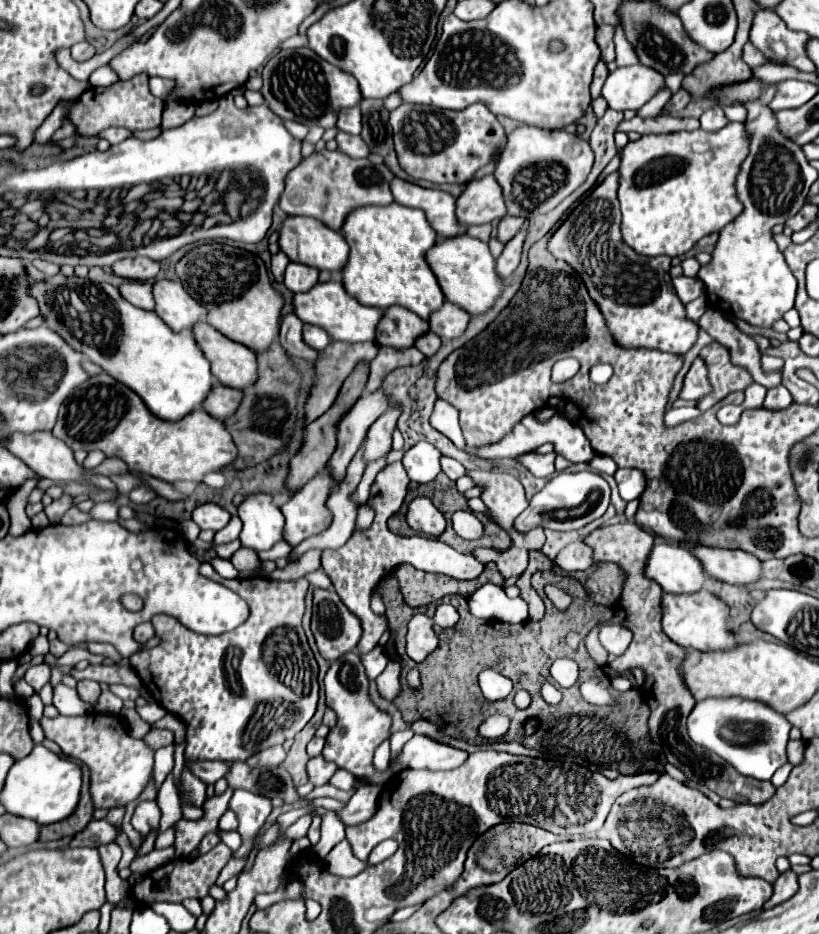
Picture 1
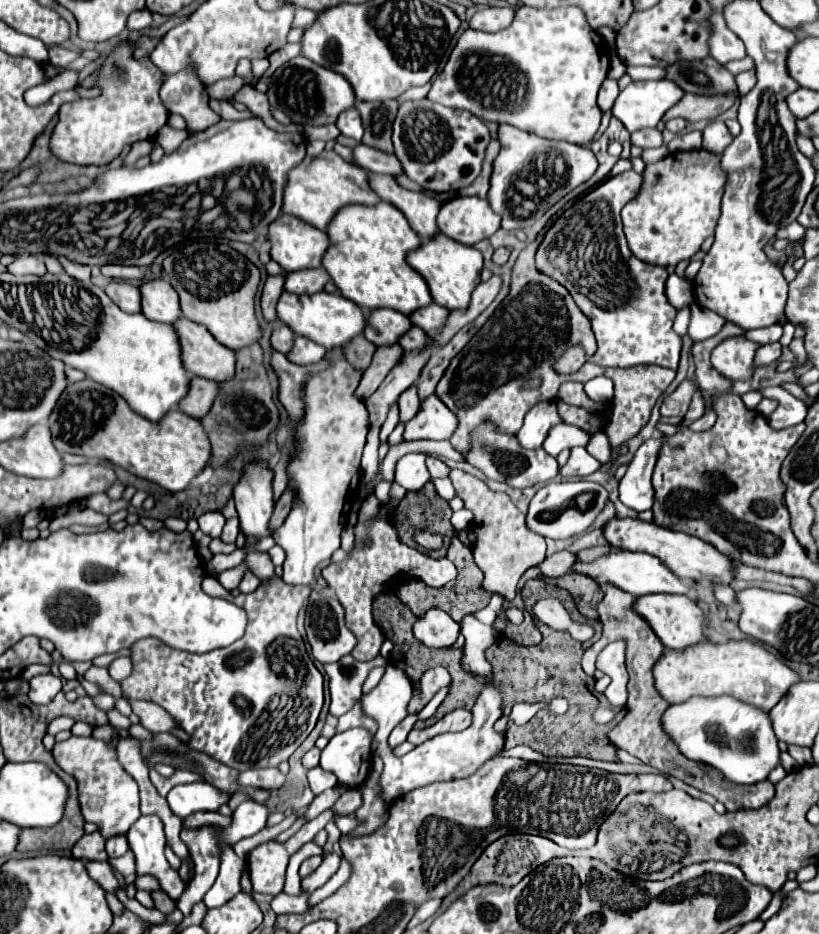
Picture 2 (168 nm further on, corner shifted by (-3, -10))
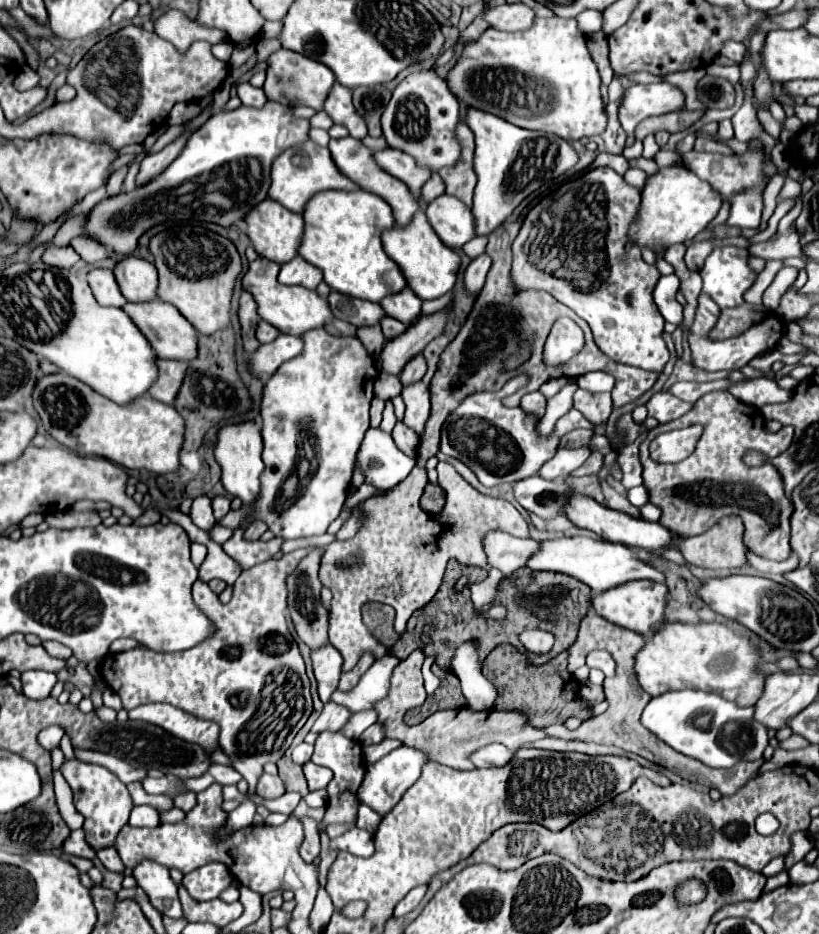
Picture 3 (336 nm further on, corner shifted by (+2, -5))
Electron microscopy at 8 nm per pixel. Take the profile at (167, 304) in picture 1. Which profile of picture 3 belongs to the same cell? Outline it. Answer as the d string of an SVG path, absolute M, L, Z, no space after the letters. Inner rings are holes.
M129 255L115 265L113 273L115 281L119 281L119 291L127 301L141 303L157 299L157 269L153 263Z

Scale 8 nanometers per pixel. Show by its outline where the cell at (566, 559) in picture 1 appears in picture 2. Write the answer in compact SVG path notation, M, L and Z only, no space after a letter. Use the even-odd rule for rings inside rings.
M564 550L564 552L558 552L558 554L550 556L550 558L546 558L538 568L548 578L560 578L560 576L572 572L572 564L574 562L576 562L576 554Z

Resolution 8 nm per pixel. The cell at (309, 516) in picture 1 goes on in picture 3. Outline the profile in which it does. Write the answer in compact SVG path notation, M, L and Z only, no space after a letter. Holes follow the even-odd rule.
M311 329L311 333L303 333L303 353L291 361L285 361L263 387L261 437L265 443L265 471L261 477L259 497L251 505L229 509L229 513L219 519L217 525L235 531L253 521L265 521L269 531L285 539L323 535L339 517L345 493L351 485L355 455L365 431L369 429L369 403L373 399L373 381L377 375L379 365L375 357L363 349L363 343L357 337L333 337L325 329Z

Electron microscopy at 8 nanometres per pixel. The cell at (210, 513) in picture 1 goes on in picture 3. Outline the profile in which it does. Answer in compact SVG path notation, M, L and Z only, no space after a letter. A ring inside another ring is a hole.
M197 497L191 505L191 511L189 511L189 517L191 521L209 531L213 525L215 525L215 517L213 517L213 509L211 509L211 499L209 497Z

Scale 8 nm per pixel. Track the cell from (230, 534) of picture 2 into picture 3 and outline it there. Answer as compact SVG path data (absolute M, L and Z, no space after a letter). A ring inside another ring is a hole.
M217 495L217 497L213 497L213 501L211 501L211 507L213 507L213 515L215 515L215 519L221 519L227 511L229 511L229 497L225 497L225 495Z

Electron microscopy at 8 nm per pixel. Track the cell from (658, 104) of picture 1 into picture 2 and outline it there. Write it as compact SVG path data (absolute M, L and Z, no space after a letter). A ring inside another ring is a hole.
M658 128L638 130L636 134L632 134L632 144L640 148L658 148L662 146L662 132Z

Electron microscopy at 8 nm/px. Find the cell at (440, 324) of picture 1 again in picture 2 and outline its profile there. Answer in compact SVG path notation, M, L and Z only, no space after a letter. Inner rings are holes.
M430 304L426 308L416 310L410 316L410 320L412 320L414 326L420 326L424 332L432 332L432 330L440 330L440 326L444 326L448 314L450 314L450 310L446 310L444 306Z

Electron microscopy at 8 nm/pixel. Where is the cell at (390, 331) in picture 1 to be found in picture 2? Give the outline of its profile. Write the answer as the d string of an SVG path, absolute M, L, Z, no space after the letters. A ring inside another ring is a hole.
M372 310L368 316L368 326L364 330L366 340L374 346L392 346L412 328L408 316L396 310Z

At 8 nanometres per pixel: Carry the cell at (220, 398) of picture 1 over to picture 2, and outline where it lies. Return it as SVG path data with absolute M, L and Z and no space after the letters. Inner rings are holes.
M192 378L190 392L180 402L180 410L200 420L204 418L204 414L208 414L208 410L212 410L212 402L216 400L218 394L220 394L220 388L216 386L216 382L206 378Z

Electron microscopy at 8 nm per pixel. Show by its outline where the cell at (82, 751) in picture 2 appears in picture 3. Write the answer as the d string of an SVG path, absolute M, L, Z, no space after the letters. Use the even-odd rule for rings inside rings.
M77 759L65 761L61 765L61 773L73 789L73 799L75 799L77 811L85 817L83 831L87 835L89 845L95 851L105 849L105 845L113 845L113 841L115 841L117 833L121 831L121 827L129 821L129 811L133 809L127 787L111 771L107 771L105 767L81 763Z

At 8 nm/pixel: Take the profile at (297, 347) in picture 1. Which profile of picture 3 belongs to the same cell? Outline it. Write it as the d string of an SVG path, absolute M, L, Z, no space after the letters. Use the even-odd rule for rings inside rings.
M259 321L257 329L255 329L255 337L257 337L259 343L269 343L269 341L273 341L277 335L279 335L279 331L277 331L273 325L269 325L269 323L265 323L265 321Z

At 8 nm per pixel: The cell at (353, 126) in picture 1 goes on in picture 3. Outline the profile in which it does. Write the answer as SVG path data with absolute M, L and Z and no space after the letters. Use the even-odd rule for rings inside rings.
M335 83L335 87L331 87L331 93L327 95L323 111L333 119L333 123L345 125L351 137L363 139L367 135L367 125L363 117L355 113L355 107L351 103L351 91L347 87Z

